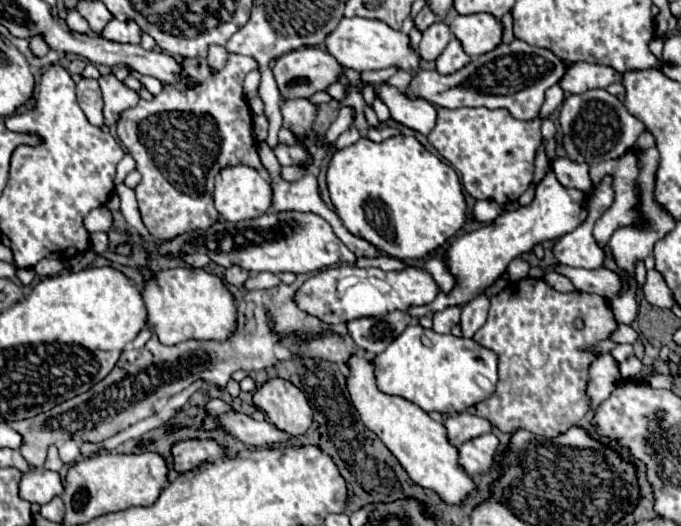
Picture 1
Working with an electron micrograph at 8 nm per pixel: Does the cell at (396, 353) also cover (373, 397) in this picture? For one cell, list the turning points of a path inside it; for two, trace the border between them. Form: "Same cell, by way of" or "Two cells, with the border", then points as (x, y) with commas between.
Two cells, with the border (371, 356), (375, 363), (376, 383), (381, 392), (406, 398), (429, 413)

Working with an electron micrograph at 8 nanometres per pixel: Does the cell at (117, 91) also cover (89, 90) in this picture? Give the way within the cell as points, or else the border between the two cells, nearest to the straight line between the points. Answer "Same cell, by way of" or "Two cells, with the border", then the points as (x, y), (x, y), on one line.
Two cells, with the border (98, 80), (99, 86), (102, 90), (102, 97), (104, 100), (103, 114), (105, 125)

